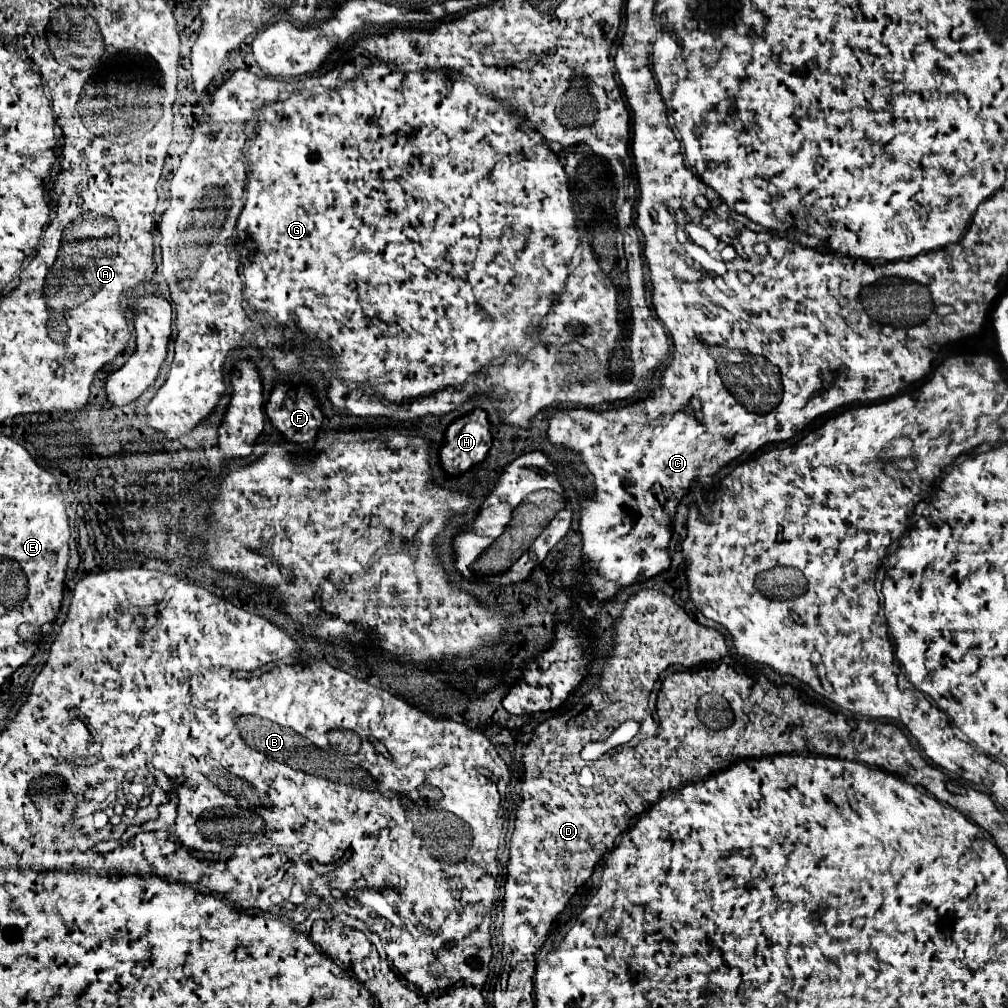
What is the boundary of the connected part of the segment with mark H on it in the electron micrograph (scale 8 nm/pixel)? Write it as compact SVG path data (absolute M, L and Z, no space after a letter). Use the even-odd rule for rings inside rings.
M474 409L448 427L446 441L440 449L442 467L450 475L464 473L486 457L490 445L492 433L488 413L484 409Z

